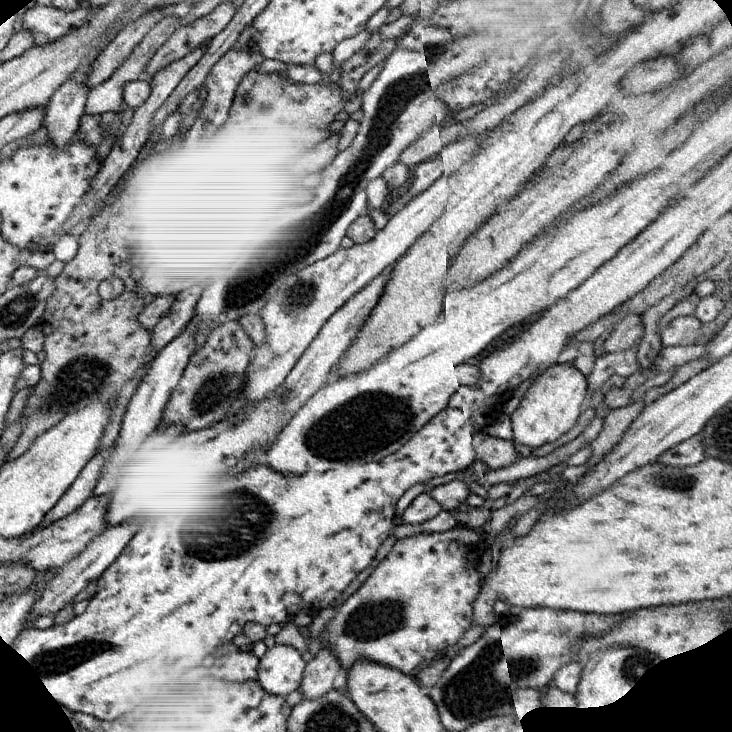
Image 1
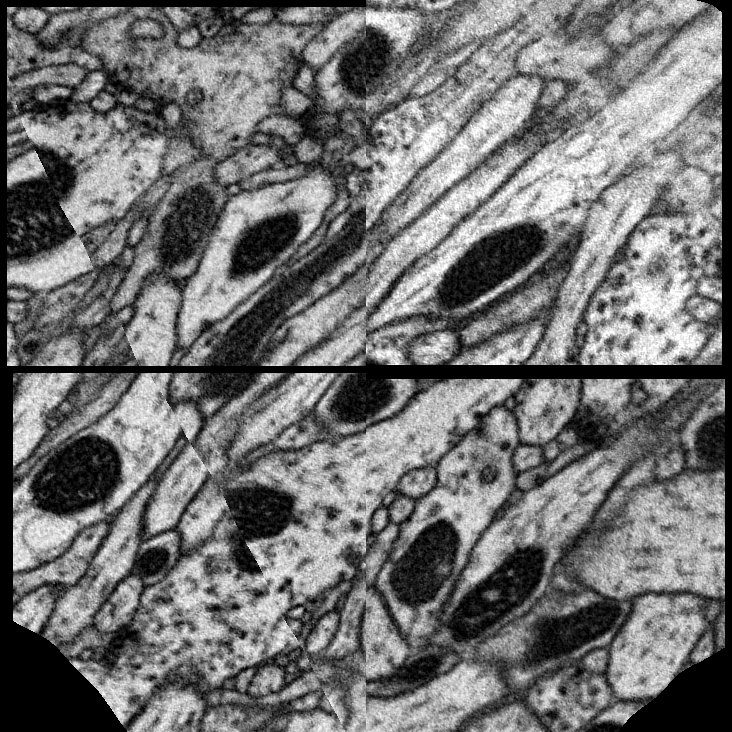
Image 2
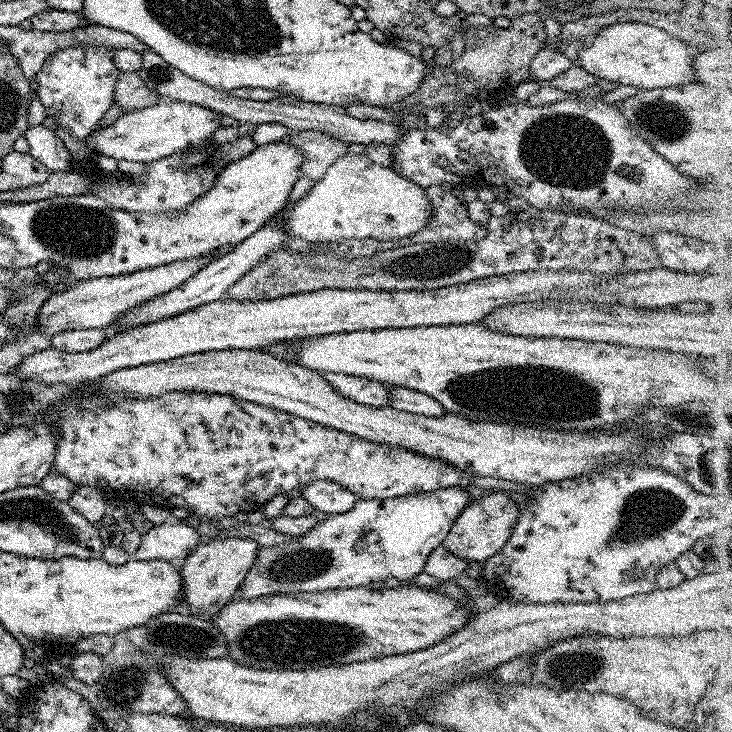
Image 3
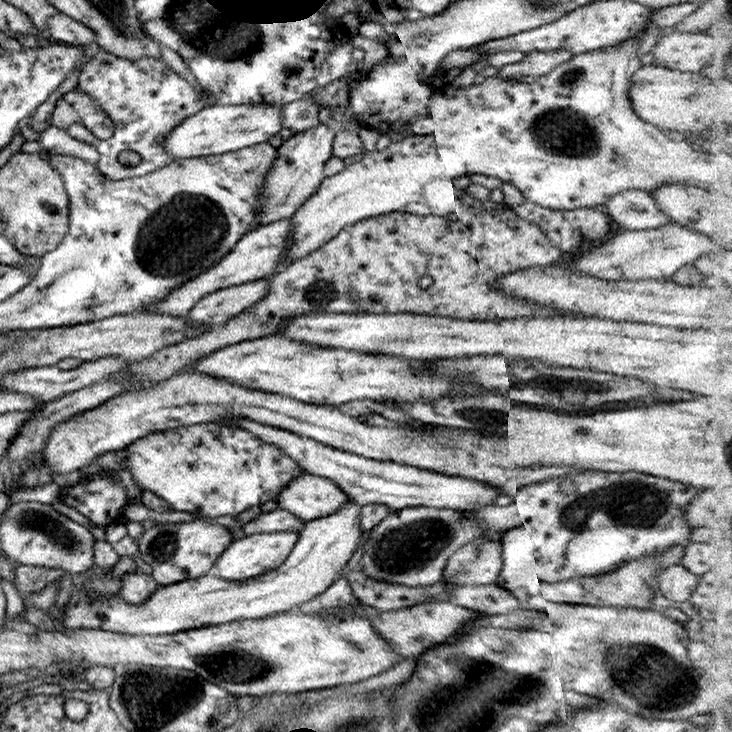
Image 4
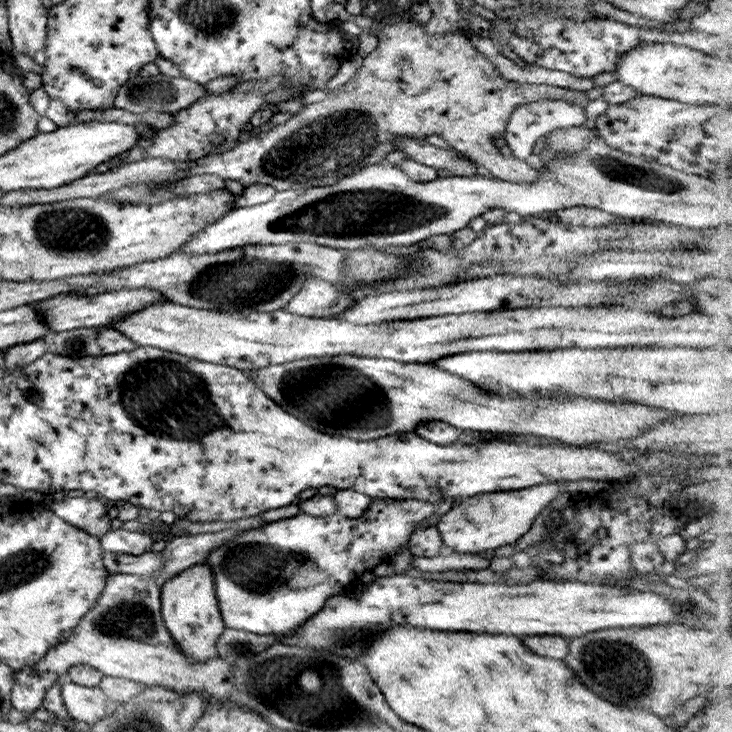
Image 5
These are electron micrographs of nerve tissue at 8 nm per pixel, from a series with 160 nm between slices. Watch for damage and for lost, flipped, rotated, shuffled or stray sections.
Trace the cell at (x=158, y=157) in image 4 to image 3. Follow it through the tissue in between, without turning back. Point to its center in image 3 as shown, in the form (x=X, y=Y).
(x=130, y=94)

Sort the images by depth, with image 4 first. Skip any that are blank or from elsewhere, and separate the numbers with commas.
4, 3, 2, 5, 1

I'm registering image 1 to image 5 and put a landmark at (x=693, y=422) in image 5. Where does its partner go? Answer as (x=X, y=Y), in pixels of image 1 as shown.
(x=658, y=199)

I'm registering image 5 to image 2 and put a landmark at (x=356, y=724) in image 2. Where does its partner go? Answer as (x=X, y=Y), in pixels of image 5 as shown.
(x=114, y=635)

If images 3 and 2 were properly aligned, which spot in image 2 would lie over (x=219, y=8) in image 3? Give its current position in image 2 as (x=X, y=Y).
(x=35, y=214)

